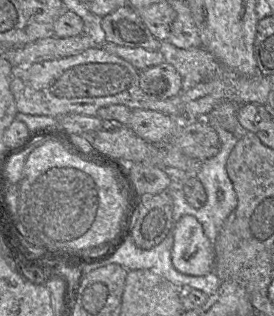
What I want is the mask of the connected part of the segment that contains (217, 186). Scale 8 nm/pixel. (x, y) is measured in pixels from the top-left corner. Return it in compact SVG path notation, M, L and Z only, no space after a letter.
M210 113L206 117L198 119L204 119L206 122L208 122L216 130L220 139L220 149L218 153L213 157L204 160L195 174L205 189L207 197L206 202L202 207L194 208L187 202L181 186L172 185L170 188L168 188L167 191L173 201L174 223L184 215L194 216L202 225L203 231L207 238L211 241L212 244L214 244L224 221L235 209L237 204L236 193L226 171L226 162L230 152L237 143L238 137L220 126Z

